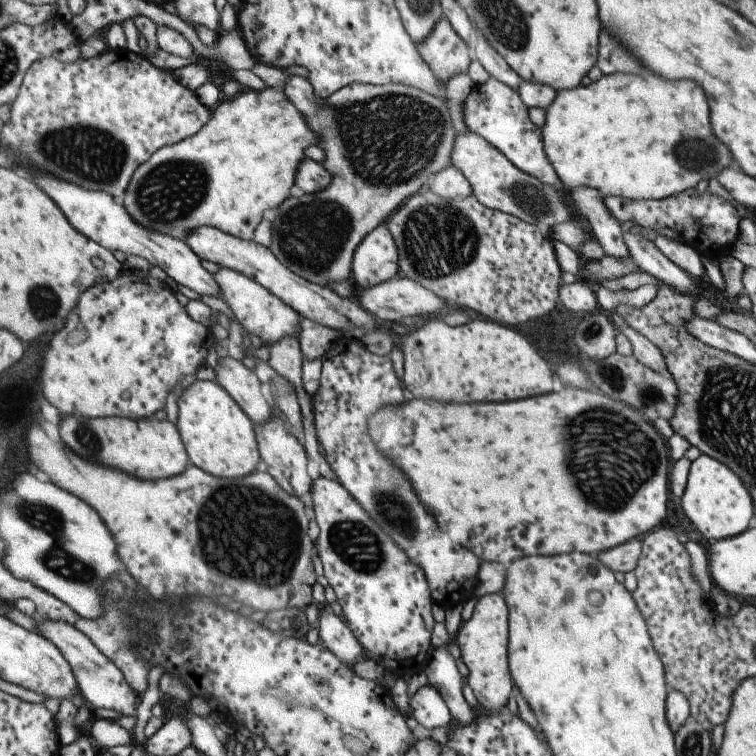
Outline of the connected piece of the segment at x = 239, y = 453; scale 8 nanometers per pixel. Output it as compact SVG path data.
M196 379L182 390L176 405L175 426L189 463L223 478L242 477L254 472L259 453L253 424L221 385Z

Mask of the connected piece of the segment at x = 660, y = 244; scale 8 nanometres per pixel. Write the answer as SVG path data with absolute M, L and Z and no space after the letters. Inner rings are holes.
M657 235L652 240L654 245L666 256L675 266L678 266L683 272L691 274L693 278L702 278L704 268L700 263L697 252L678 240L666 237L665 235Z

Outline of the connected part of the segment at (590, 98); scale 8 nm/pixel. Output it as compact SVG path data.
M645 70L645 76L641 76L641 74L619 74L619 72L607 74L607 76L601 76L597 82L591 82L589 86L577 86L573 90L561 89L556 91L553 102L544 108L544 112L545 123L540 129L542 147L554 173L559 177L563 188L566 190L576 186L586 186L598 190L603 198L611 195L627 200L657 200L694 188L699 180L710 182L710 178L718 175L723 168L741 171L739 166L733 162L729 150L725 150L725 146L721 146L721 142L717 142L717 138L713 138L713 132L709 130L709 116L707 116L709 110L707 110L705 94L703 94L701 86L695 86L695 82L689 82L689 80L675 80L675 82L667 80L667 82L663 82L663 78L659 78L657 74L649 74L647 70Z

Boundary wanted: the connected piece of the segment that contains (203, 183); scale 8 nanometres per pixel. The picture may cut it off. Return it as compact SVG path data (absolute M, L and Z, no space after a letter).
M241 89L231 100L223 100L208 121L193 135L171 146L157 149L131 175L122 197L126 213L138 225L182 240L191 229L207 225L235 238L251 241L254 228L266 208L277 208L289 197L304 150L317 145L318 136L306 125L304 116L281 90Z

